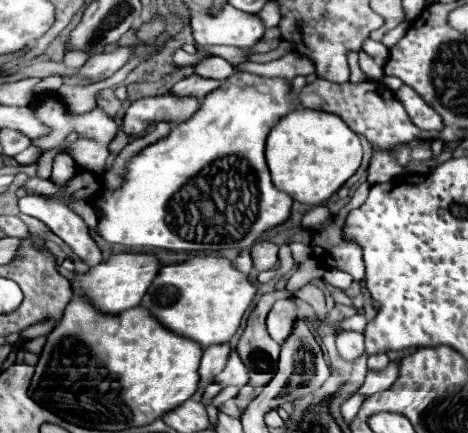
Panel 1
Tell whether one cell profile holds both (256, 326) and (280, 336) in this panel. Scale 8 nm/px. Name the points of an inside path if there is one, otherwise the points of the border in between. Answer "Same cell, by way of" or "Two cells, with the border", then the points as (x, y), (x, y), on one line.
Two cells, with the border (281, 345), (270, 336), (266, 320), (272, 306), (279, 299), (289, 299)

